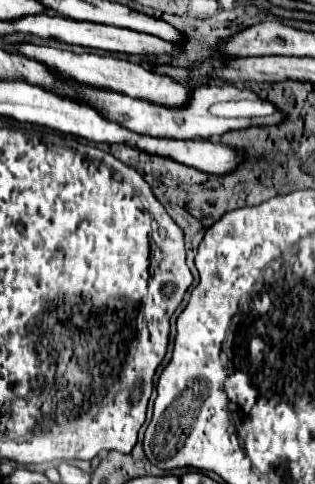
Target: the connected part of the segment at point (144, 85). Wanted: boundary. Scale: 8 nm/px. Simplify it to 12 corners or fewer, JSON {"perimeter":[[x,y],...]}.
{"perimeter":[[16,45],[54,73],[166,107],[188,87],[114,57]]}

